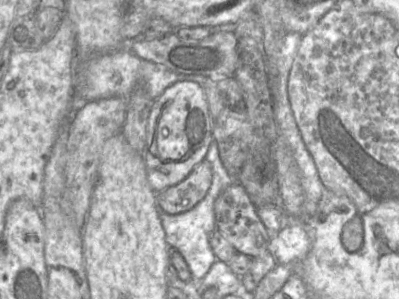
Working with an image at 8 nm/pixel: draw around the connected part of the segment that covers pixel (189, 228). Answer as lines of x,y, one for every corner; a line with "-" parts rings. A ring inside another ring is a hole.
216,140
211,142
206,158
212,166
213,179
211,186
205,197
197,203
191,210
179,214
168,214
159,206
160,219
165,231
166,241
169,246
177,248
183,255
188,264
192,278
199,281
207,274
213,263
217,259
210,245
210,235
216,228
214,203
219,194
229,185
237,182
234,180
224,167
220,158
219,149

